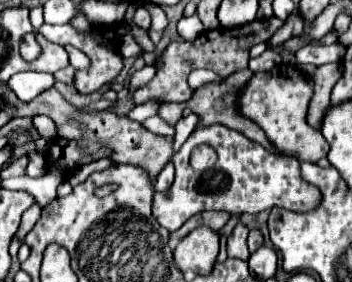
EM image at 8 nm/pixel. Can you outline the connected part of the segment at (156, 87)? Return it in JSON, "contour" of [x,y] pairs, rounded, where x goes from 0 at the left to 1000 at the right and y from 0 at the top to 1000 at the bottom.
{"contour":[[[773,57],[761,71],[722,71],[710,85],[676,92],[676,99],[614,99],[614,106],[585,106],[574,113],[557,142],[528,149],[528,142],[500,142],[483,149],[477,170],[449,199],[443,220],[443,270],[398,319],[381,333],[381,369],[409,369],[420,355],[443,362],[534,362],[551,340],[551,319],[534,305],[534,262],[545,241],[597,241],[614,255],[625,277],[642,277],[676,248],[705,241],[705,177],[722,156],[739,156],[761,142],[784,106],[807,92],[807,71]]]}

